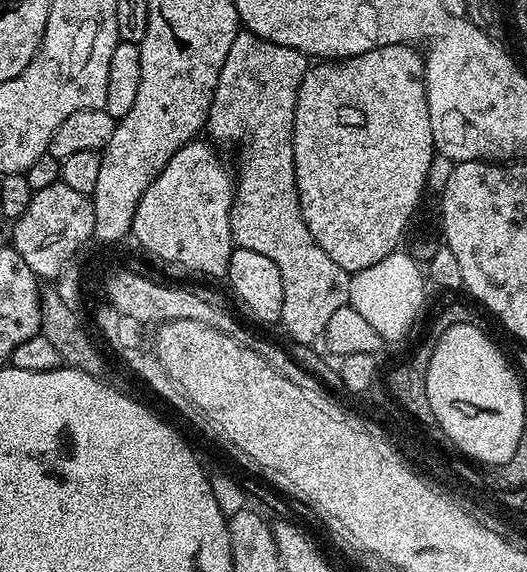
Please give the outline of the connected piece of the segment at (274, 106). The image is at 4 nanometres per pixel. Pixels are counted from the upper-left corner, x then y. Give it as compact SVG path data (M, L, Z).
M247 30L237 32L233 44L230 45L230 54L226 54L226 62L222 62L222 74L218 74L218 86L214 90L214 98L210 102L206 132L207 135L213 136L211 139L217 145L240 144L241 148L240 173L237 171L234 176L232 209L230 210L230 230L232 231L233 245L237 248L255 250L257 254L266 254L266 258L270 258L270 262L274 262L274 266L278 266L278 270L282 274L282 314L280 315L280 324L282 328L285 328L293 336L292 340L295 343L315 345L323 337L326 322L330 322L330 317L337 310L349 307L348 299L350 298L350 282L352 278L346 270L342 270L342 266L338 266L338 262L334 262L334 258L330 258L330 254L326 254L326 250L322 250L322 246L318 246L318 242L314 242L314 234L310 234L300 209L300 195L296 185L296 167L294 166L294 146L292 145L292 123L294 122L294 110L298 102L298 90L302 86L302 78L308 73L309 67L309 57L305 56L303 52L294 50L290 46L278 46L278 42L258 38L258 34Z

